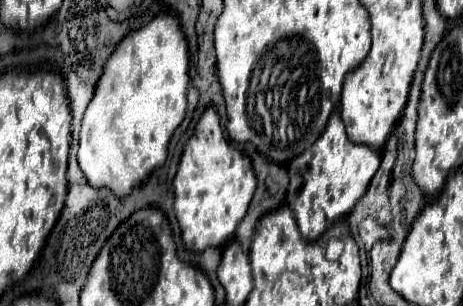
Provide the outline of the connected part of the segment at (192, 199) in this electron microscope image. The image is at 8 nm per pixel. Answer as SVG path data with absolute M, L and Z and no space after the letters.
M208 106L204 110L200 122L196 124L192 138L184 146L184 152L182 152L182 158L178 164L178 172L174 176L174 212L180 222L186 248L194 250L194 252L202 252L208 246L228 244L228 240L234 238L236 226L240 224L240 220L244 218L244 214L248 210L254 190L256 190L256 174L254 174L250 158L228 144L228 140L222 134L222 128L220 128L218 112Z

